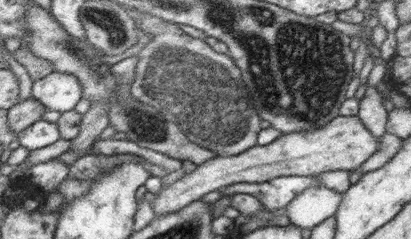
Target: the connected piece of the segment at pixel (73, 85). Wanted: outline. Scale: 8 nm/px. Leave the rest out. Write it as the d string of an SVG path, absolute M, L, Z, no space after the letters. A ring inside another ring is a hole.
M52 72L45 78L33 80L31 96L38 100L47 110L58 111L59 113L73 110L83 96L80 82L72 74Z

